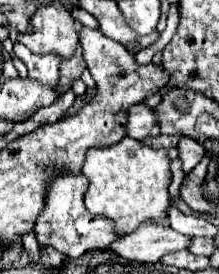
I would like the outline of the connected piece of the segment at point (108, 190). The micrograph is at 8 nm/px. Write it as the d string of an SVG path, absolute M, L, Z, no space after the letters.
M122 138L118 144L88 150L82 172L90 182L84 198L86 208L92 214L112 218L118 232L130 234L148 220L166 222L170 206L168 186L172 182L168 150L150 148L134 138Z

